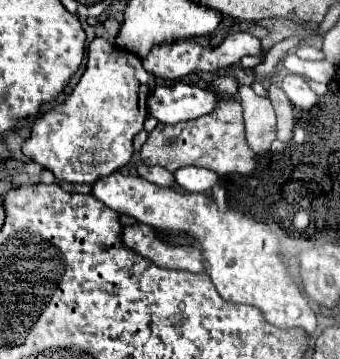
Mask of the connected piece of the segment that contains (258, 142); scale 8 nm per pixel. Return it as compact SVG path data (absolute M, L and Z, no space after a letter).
M243 85L239 89L239 97L241 97L241 105L243 105L247 143L257 155L265 155L265 153L269 153L271 143L277 137L273 105L271 105L269 97L257 95L249 85Z

